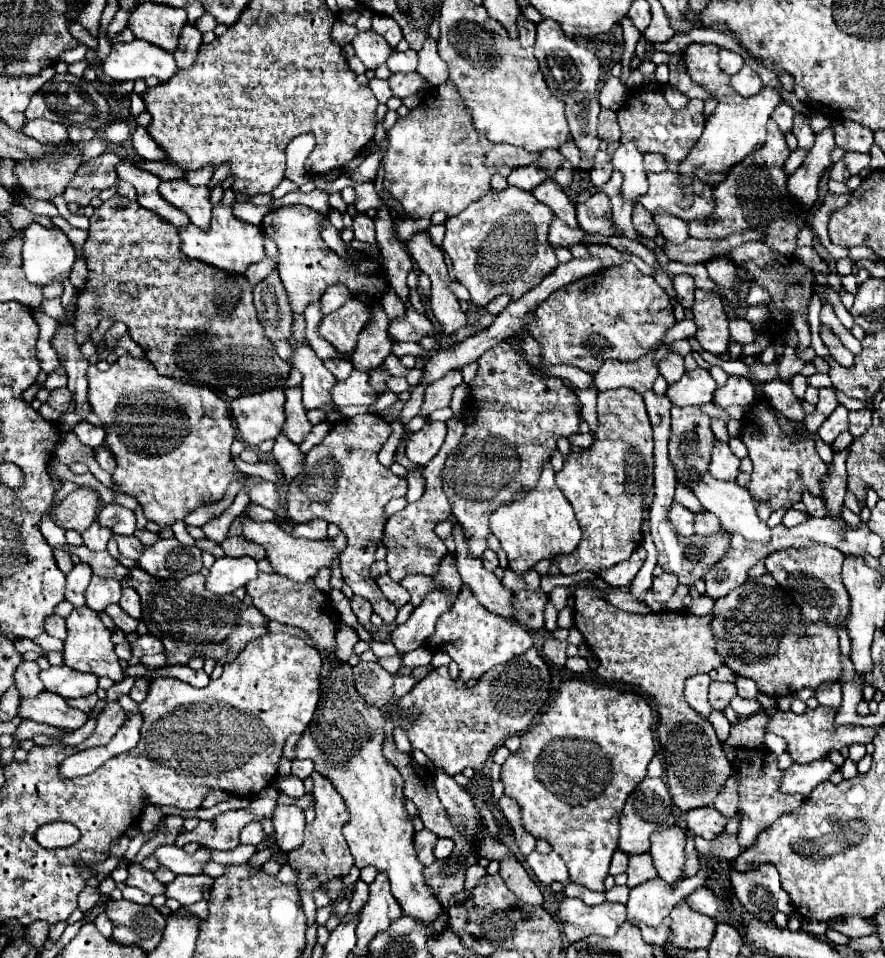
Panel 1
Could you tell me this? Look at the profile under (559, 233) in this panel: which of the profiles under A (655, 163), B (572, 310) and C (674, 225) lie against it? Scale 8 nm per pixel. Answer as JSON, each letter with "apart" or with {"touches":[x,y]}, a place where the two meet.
{"A":"apart","B":"apart","C":"apart"}

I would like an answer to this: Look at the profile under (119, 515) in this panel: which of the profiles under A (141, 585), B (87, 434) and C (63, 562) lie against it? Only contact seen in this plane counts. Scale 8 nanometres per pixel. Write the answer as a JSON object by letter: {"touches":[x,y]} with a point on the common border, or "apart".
{"A":"apart","B":"apart","C":"apart"}

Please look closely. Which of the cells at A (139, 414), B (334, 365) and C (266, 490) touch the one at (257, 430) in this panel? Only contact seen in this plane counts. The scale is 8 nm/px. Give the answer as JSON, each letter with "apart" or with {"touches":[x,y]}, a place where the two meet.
{"A":{"touches":[232,419]},"B":"apart","C":"apart"}

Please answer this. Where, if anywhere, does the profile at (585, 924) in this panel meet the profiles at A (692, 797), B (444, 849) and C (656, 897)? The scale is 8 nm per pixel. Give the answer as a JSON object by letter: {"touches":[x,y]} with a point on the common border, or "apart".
{"A":"apart","B":"apart","C":{"touches":[626,912]}}

